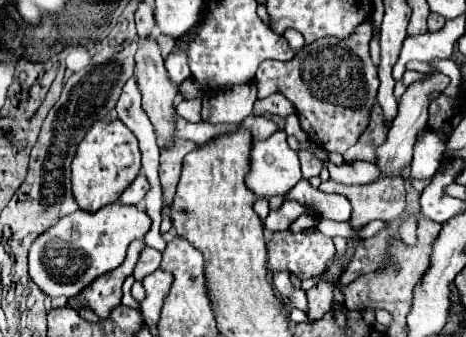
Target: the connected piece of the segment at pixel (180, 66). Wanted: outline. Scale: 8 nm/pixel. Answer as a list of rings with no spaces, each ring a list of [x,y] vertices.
[[[176,46],[170,56],[166,58],[166,70],[170,80],[174,80],[176,84],[180,84],[182,80],[186,80],[190,76],[190,68],[188,68],[188,54],[186,54],[186,46]]]

